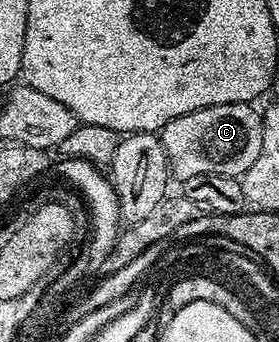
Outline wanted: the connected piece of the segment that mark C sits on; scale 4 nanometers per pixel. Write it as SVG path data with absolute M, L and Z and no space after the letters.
M247 102L234 104L218 104L210 108L198 108L194 112L186 112L186 116L178 116L170 120L158 132L164 154L168 157L168 168L177 179L183 180L194 176L217 174L240 178L258 160L258 152L262 152L261 111Z

